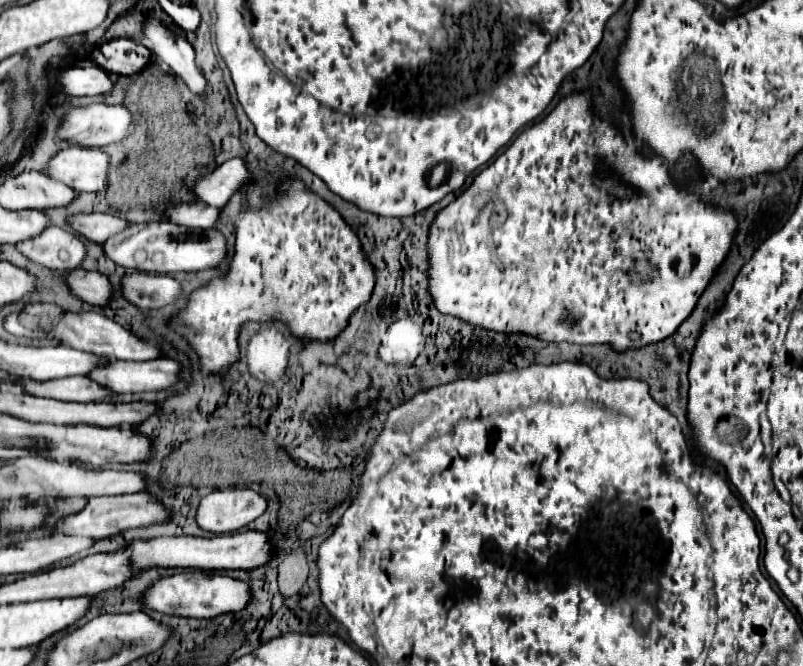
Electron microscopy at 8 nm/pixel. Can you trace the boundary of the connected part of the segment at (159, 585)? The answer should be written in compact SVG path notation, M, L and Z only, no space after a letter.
M193 570L193 572L183 572L175 576L161 578L153 582L153 586L145 592L143 602L147 608L171 614L171 616L191 616L191 618L215 618L219 614L229 614L229 612L239 612L245 606L249 606L253 598L251 584L243 580L235 580L229 576L219 576L213 572L203 572L203 570Z

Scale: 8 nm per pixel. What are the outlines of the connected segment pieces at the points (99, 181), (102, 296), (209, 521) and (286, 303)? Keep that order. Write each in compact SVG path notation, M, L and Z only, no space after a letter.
M69 146L55 154L47 174L75 192L101 192L109 182L111 158L99 148Z
M77 268L67 276L67 282L75 296L93 306L107 306L111 302L113 286L111 280L101 272L87 272Z
M225 488L207 494L197 510L197 524L213 534L245 528L267 510L267 498L251 488Z
M285 180L277 186L279 198L265 210L243 210L237 224L235 258L225 278L211 282L191 294L187 306L173 322L191 346L197 350L205 372L223 374L225 368L237 358L239 330L247 320L265 322L269 318L285 320L291 332L299 338L309 340L331 340L347 324L353 310L365 304L375 286L375 272L365 260L363 248L355 232L347 226L341 214L325 204L319 196L305 190L301 180Z

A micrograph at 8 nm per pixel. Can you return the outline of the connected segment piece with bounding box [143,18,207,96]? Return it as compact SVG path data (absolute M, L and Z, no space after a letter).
M149 18L143 32L151 52L169 66L169 70L189 88L189 92L203 96L207 92L207 80L195 64L193 46L183 36L173 34L157 18Z

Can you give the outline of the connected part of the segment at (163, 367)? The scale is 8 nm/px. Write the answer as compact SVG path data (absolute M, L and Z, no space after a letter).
M171 358L147 360L147 362L123 362L115 360L105 368L97 368L89 374L101 386L121 394L135 392L161 392L177 384L181 364Z

